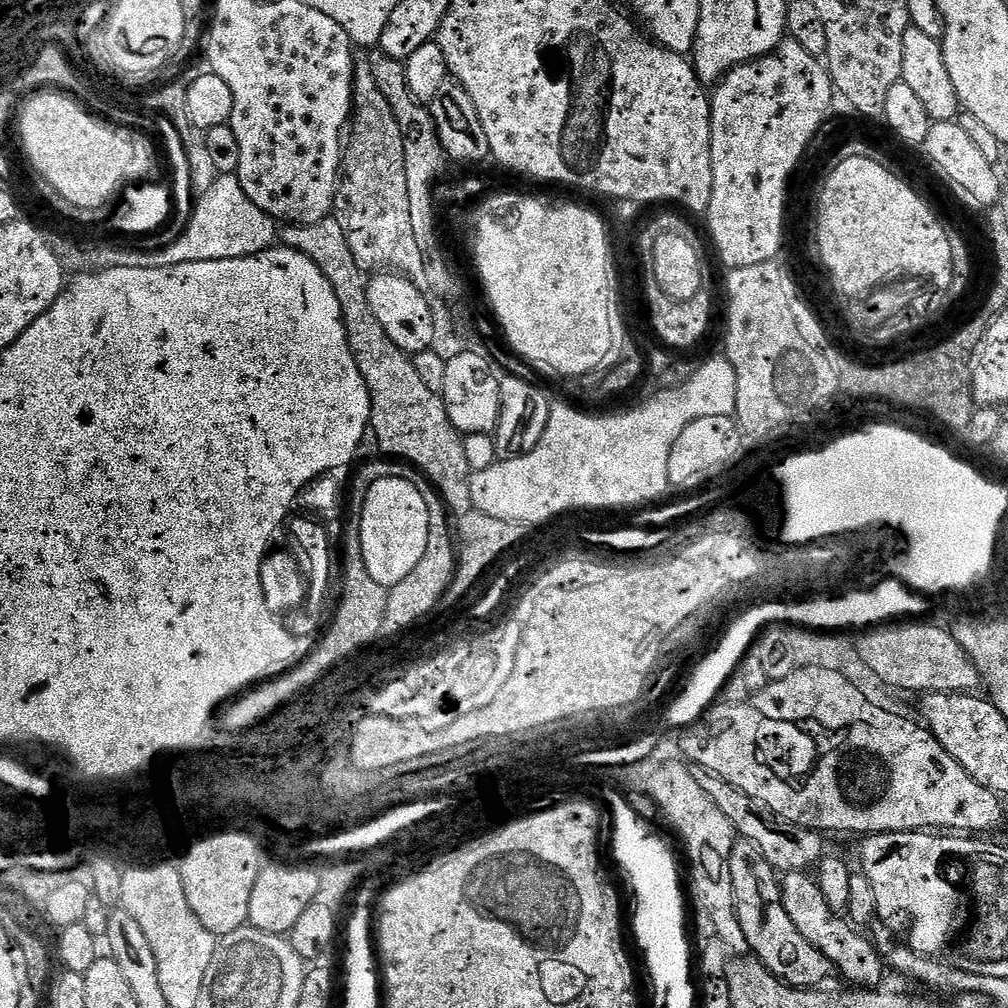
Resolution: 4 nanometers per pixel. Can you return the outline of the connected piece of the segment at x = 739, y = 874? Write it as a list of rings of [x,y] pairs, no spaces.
[[[737,839],[732,847],[732,865],[730,874],[734,882],[734,902],[738,922],[746,933],[751,955],[756,958],[763,957],[763,952],[792,952],[784,960],[788,968],[796,968],[792,972],[791,987],[805,990],[815,989],[818,983],[828,984],[838,976],[837,968],[832,965],[830,958],[822,954],[802,934],[798,934],[798,926],[790,922],[790,914],[786,914],[784,903],[780,901],[780,885],[778,883],[777,869],[755,848],[749,840]]]

